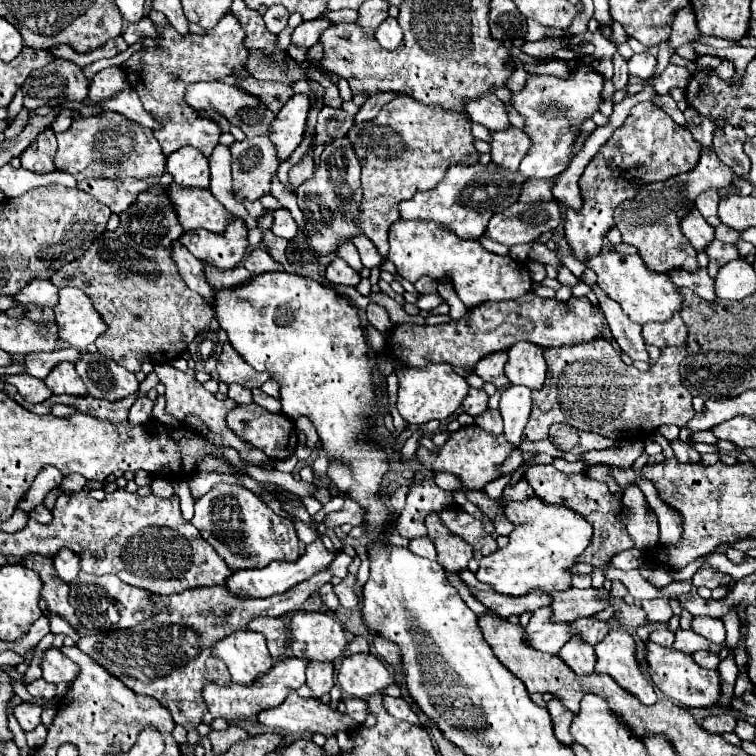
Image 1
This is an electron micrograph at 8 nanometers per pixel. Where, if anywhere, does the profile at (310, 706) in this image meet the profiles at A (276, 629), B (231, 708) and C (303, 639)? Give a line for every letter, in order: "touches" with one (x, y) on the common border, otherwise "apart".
A: apart
B: touches (276, 704)
C: apart

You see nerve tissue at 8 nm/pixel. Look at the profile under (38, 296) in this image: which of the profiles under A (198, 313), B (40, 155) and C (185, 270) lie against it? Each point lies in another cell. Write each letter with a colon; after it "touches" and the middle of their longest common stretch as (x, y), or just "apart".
A: touches (54, 284)
B: apart
C: apart

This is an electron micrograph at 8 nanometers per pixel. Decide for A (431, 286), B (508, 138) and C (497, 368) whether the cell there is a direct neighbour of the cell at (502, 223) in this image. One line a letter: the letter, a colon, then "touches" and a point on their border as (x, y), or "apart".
A: apart
B: apart
C: apart

